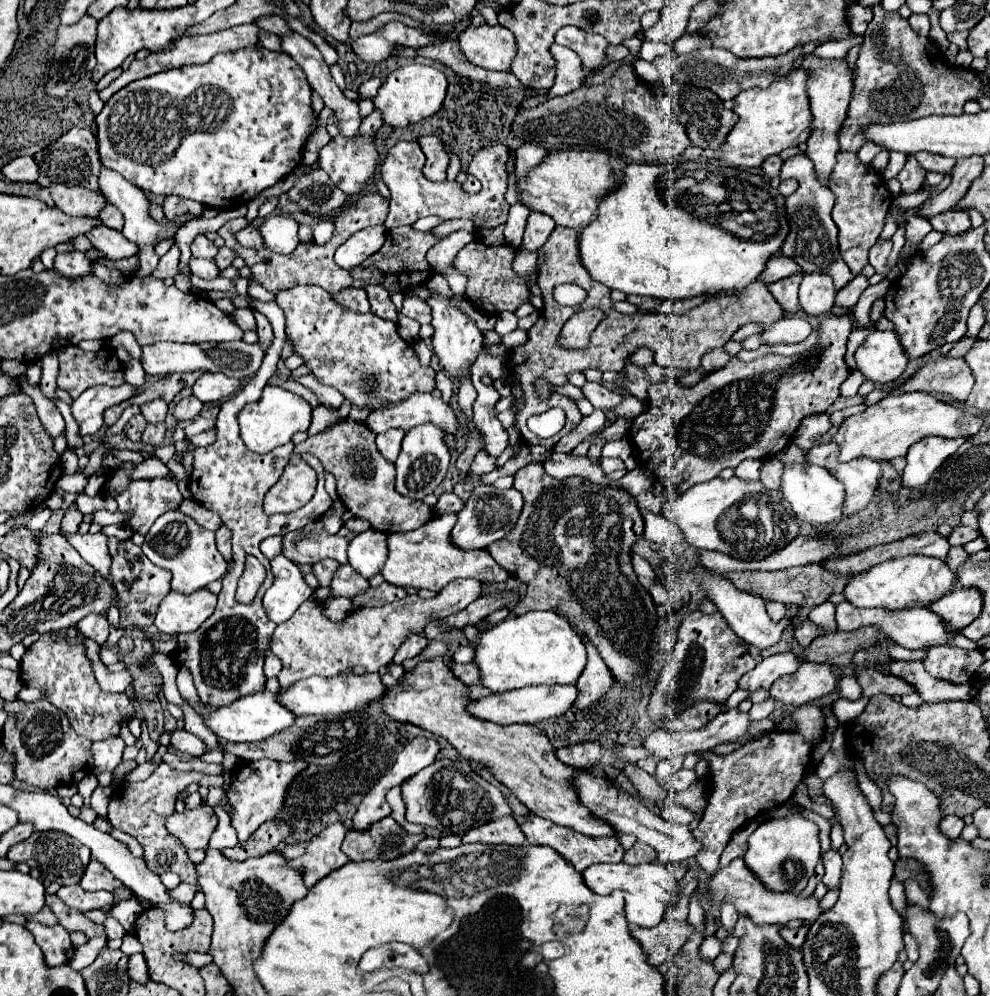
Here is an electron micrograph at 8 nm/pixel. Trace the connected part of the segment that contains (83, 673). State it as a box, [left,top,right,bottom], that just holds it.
[20,628,134,740]

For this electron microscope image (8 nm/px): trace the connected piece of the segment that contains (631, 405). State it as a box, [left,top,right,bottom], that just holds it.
[614,396,648,420]

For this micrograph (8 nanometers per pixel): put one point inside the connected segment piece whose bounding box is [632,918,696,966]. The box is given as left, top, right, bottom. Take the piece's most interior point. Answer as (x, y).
(663, 941)

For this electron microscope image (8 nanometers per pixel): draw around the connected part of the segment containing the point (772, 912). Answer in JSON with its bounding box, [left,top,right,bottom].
[708,858,822,924]

